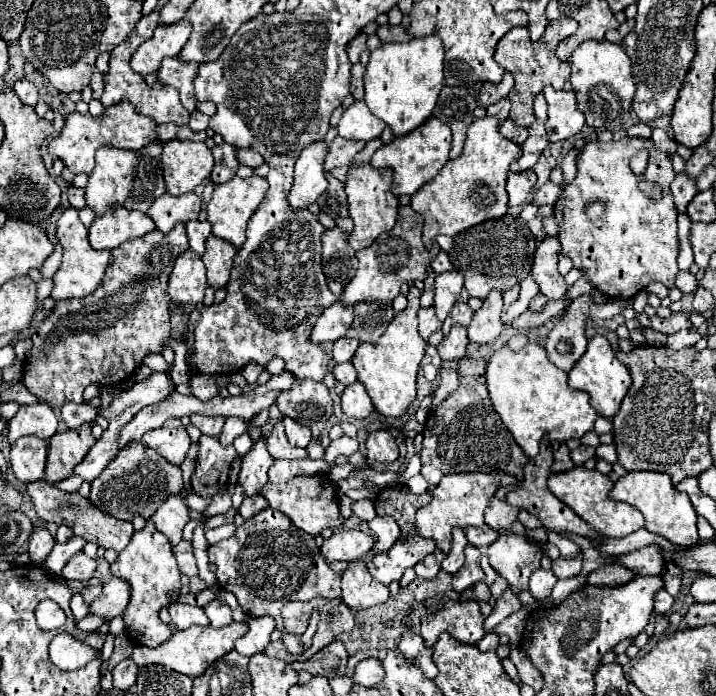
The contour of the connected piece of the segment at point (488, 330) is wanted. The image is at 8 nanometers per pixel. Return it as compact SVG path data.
M494 289L490 295L484 299L484 305L474 313L474 319L470 323L470 341L474 343L492 343L500 331L502 331L502 321L500 321L500 311L502 311L502 291Z

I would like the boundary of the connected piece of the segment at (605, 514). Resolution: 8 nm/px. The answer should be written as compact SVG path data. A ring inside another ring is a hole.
M574 467L572 471L564 471L564 473L552 473L548 477L548 489L564 503L568 505L580 519L584 519L600 537L626 537L634 531L638 531L640 527L644 527L644 519L642 513L626 503L618 503L618 501L610 501L608 499L608 491L612 489L612 481L598 473L596 469L586 469L586 467Z

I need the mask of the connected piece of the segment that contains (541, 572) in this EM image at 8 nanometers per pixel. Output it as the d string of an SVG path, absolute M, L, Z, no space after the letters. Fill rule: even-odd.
M538 569L534 571L534 575L530 577L530 593L536 601L542 601L550 595L552 587L556 585L556 575L552 571L546 571L546 569Z

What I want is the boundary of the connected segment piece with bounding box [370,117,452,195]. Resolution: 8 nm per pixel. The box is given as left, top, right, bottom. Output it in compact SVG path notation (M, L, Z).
M430 117L418 129L402 137L394 137L392 143L382 145L372 155L370 163L374 167L390 167L394 171L394 183L392 183L394 195L414 195L422 185L426 185L430 179L434 179L440 173L440 169L448 161L450 143L452 143L450 127L436 117Z

